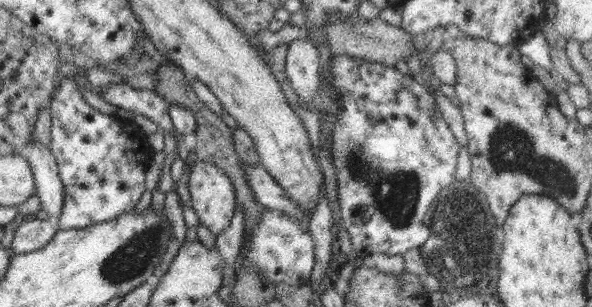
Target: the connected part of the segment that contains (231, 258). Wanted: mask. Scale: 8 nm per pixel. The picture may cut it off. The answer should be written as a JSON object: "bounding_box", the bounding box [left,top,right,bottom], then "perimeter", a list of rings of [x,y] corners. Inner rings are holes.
{"bounding_box":[215,207,244,273],"perimeter":[[[237,207],[230,225],[216,236],[215,246],[218,253],[224,258],[228,273],[232,273],[233,263],[238,257],[244,241],[244,211]]]}

